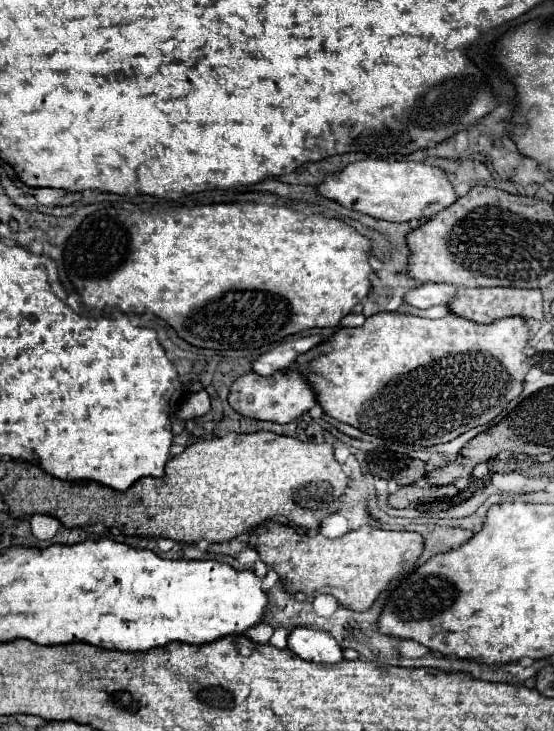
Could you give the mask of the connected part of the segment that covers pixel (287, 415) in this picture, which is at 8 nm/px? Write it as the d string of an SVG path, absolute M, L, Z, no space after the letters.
M293 369L279 371L271 377L261 377L257 373L247 373L239 377L231 385L229 393L229 405L249 419L261 419L261 421L273 421L273 423L291 423L305 411L309 411L313 405L317 405L315 393L311 385Z

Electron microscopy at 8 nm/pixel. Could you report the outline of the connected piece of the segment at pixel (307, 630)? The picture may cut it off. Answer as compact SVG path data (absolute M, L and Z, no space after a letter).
M295 627L289 633L289 649L313 663L339 663L343 659L339 643L327 631L313 627Z

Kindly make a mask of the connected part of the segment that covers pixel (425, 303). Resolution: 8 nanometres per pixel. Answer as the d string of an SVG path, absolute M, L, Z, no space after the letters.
M423 283L405 293L403 301L417 309L429 309L433 305L449 305L455 297L455 285L447 283Z

